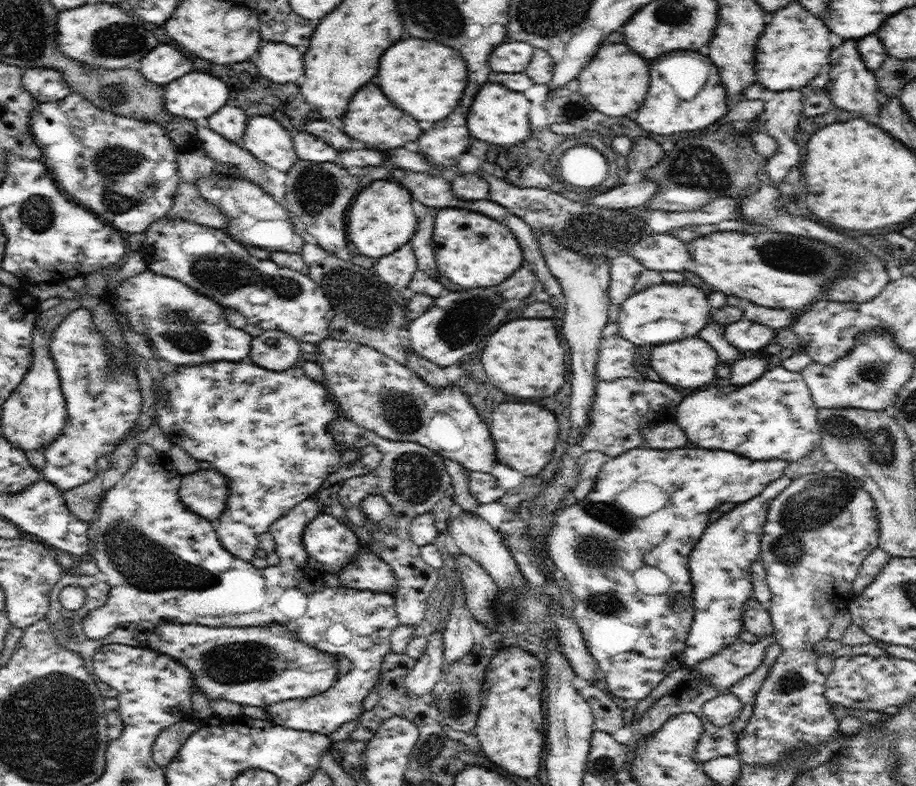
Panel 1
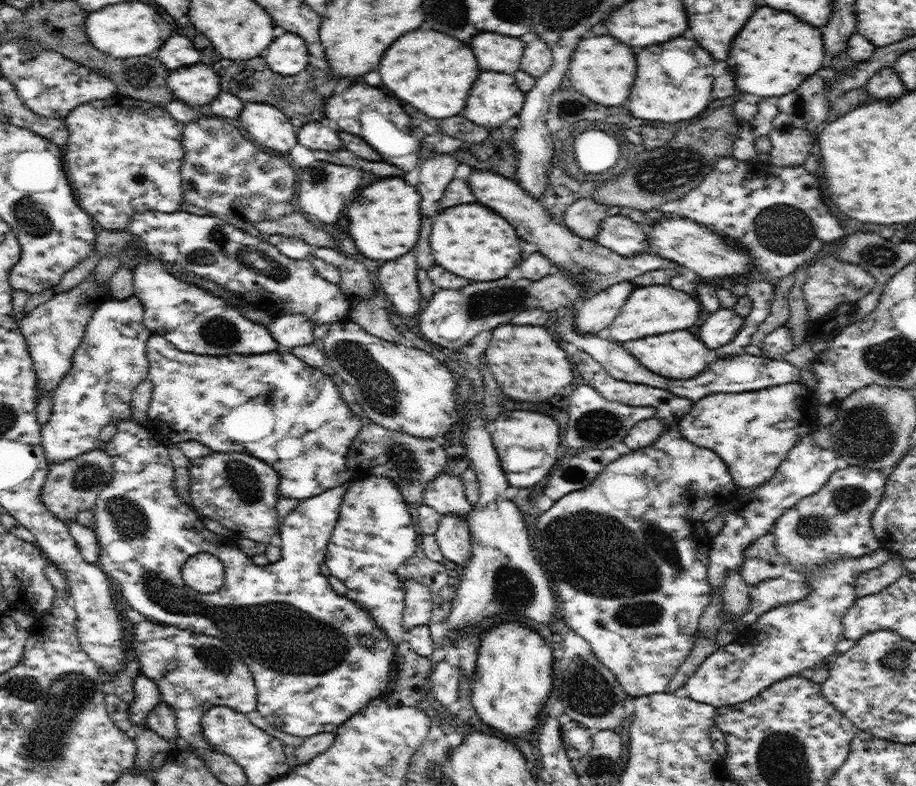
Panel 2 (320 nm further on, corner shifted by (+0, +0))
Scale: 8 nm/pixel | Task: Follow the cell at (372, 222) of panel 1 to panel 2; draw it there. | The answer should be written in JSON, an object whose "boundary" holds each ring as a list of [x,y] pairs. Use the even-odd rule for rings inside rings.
{"boundary":[[[382,178],[366,186],[348,206],[350,234],[360,252],[372,260],[390,261],[410,252],[420,234],[420,194],[402,178]]]}

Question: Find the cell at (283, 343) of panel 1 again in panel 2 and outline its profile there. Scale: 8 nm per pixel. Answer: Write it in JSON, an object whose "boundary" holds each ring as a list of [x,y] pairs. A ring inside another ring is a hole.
{"boundary":[[[303,314],[275,315],[267,327],[278,346],[295,349],[318,343],[314,338],[315,324]]]}

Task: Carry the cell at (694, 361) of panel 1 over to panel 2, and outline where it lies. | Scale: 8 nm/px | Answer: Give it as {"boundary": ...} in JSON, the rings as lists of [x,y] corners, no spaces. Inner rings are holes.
{"boundary":[[[680,330],[680,332],[672,332],[672,334],[658,334],[652,338],[640,338],[640,340],[632,340],[632,342],[623,342],[621,345],[632,356],[636,356],[648,370],[652,370],[660,376],[666,376],[666,378],[676,378],[676,380],[694,378],[708,366],[708,362],[706,362],[708,348],[688,330]]]}

